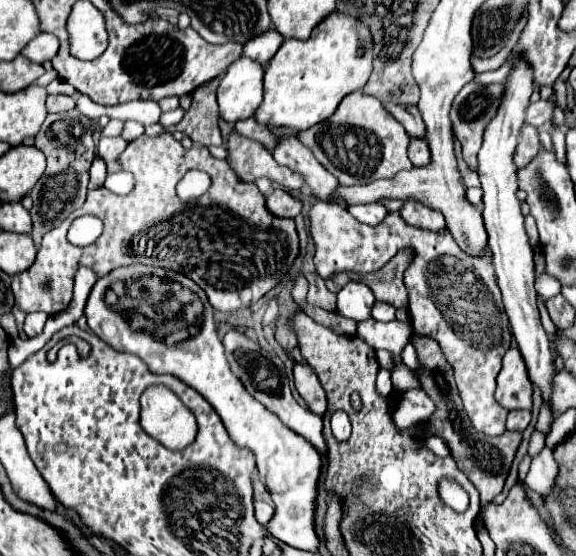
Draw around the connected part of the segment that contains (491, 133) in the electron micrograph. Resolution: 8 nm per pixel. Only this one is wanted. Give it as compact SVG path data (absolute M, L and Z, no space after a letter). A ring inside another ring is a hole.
M513 60L513 72L505 82L505 94L503 102L499 106L499 112L495 120L485 130L483 146L479 150L479 180L483 188L483 220L489 234L489 248L493 252L493 268L497 276L497 284L503 292L503 304L511 322L513 336L519 344L519 352L525 360L529 380L541 390L543 402L551 408L551 390L553 390L553 352L549 346L549 336L545 334L539 310L537 310L537 292L533 288L535 280L535 266L533 266L533 248L529 246L527 232L523 228L523 214L521 214L521 202L517 200L517 166L513 162L513 152L517 146L519 130L523 126L523 114L529 106L529 98L533 92L533 72L523 60Z

